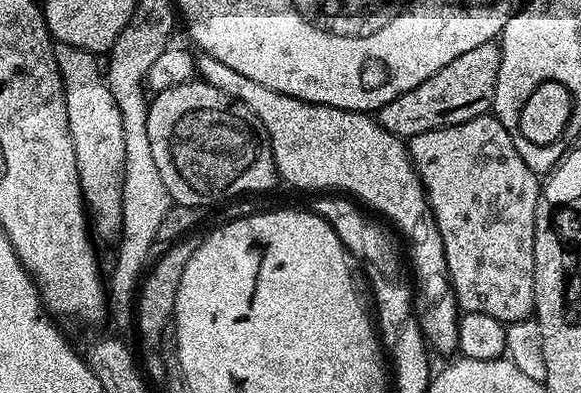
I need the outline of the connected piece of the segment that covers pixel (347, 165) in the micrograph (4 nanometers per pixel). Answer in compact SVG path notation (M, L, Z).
M204 54L198 55L196 61L197 76L200 79L215 86L215 90L223 90L223 94L242 100L257 115L259 122L265 127L271 154L275 158L277 174L282 181L286 180L293 188L325 188L321 190L336 190L338 193L348 194L362 205L370 204L375 211L382 212L405 235L405 240L409 243L409 260L413 263L413 276L417 279L415 317L424 340L434 353L435 351L456 353L459 342L457 325L459 309L449 281L447 254L443 254L443 238L439 234L439 226L433 217L421 178L413 167L413 160L409 157L406 141L387 131L372 115L326 104L312 104L288 96L277 88L263 86L263 82L255 82L255 78L247 78L247 74L243 74L241 69L226 66L217 58Z

